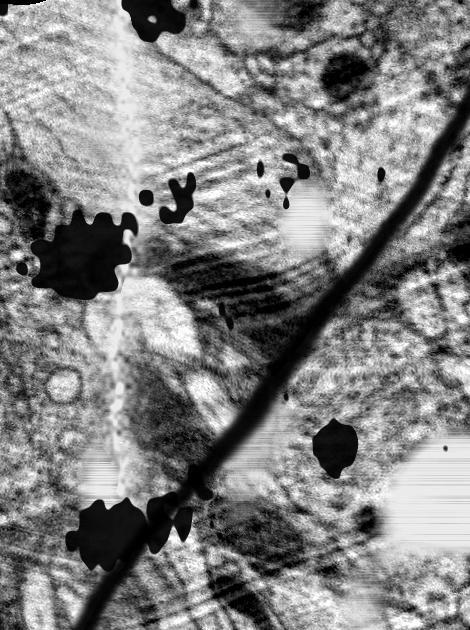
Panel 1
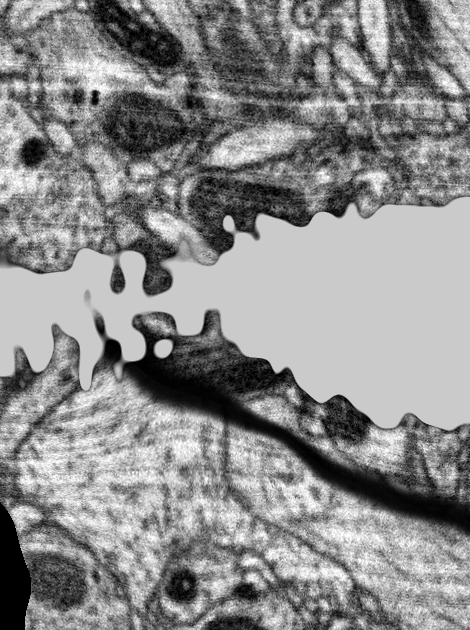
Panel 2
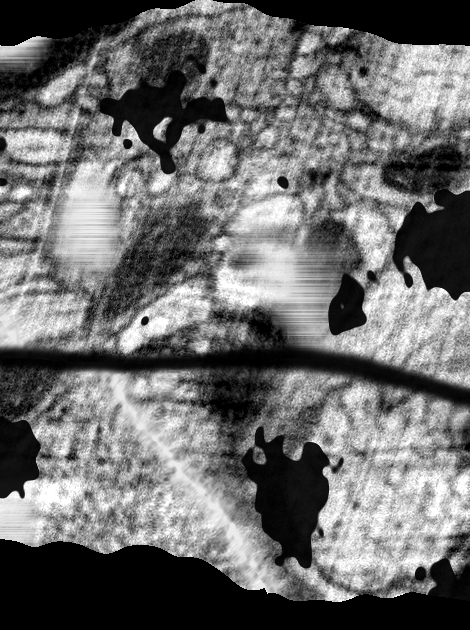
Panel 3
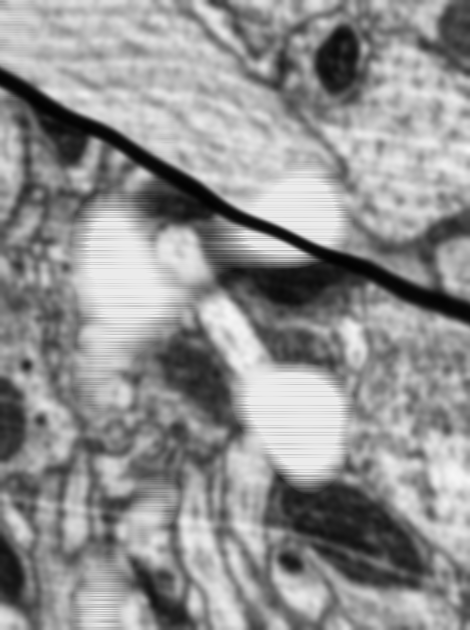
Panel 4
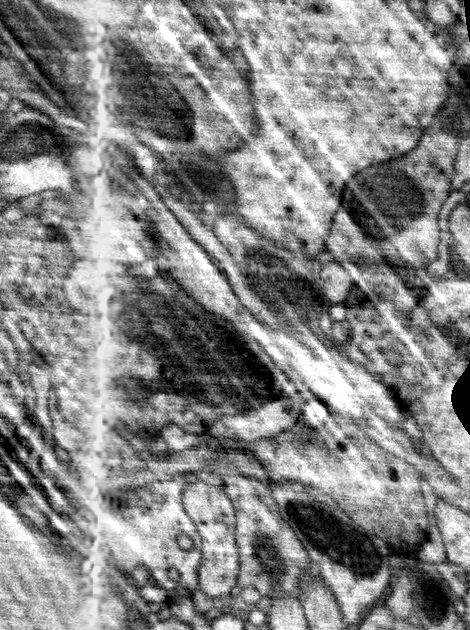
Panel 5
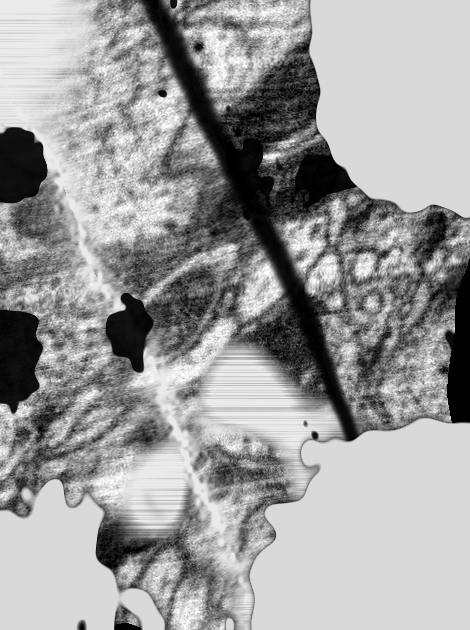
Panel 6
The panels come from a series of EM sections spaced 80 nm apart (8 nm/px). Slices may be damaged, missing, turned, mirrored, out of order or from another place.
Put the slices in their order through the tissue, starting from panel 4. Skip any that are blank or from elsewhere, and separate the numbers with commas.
4, 3, 1, 2, 6, 5

